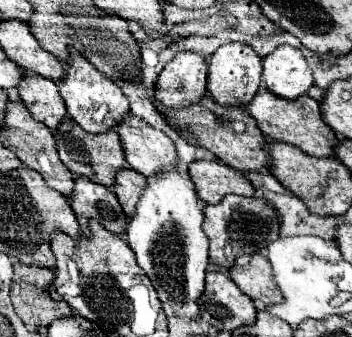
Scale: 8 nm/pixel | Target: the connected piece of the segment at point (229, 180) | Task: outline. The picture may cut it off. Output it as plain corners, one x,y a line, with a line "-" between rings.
196,160
188,166
188,174
206,204
218,204
224,194
254,196
254,186
238,170
218,160

